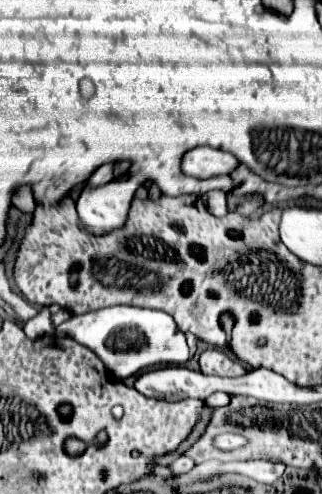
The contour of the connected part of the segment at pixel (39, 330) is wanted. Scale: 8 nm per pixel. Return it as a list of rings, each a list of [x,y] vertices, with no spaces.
[[[43,307],[35,317],[31,317],[25,327],[23,327],[25,335],[29,339],[37,339],[37,337],[43,337],[43,335],[53,335],[55,333],[55,325],[51,321],[51,311],[49,307]]]

